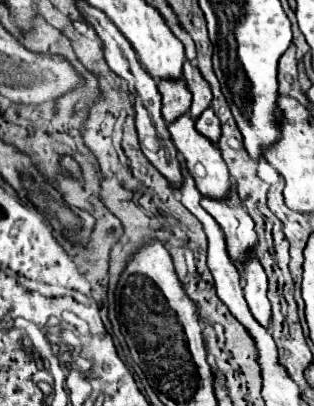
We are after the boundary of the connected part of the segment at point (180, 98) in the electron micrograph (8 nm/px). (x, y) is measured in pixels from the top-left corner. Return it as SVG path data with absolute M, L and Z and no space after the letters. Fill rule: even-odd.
M162 78L158 82L158 90L162 94L162 116L166 122L174 120L174 116L180 116L182 112L188 112L192 94L190 94L184 78L180 78L180 80Z

